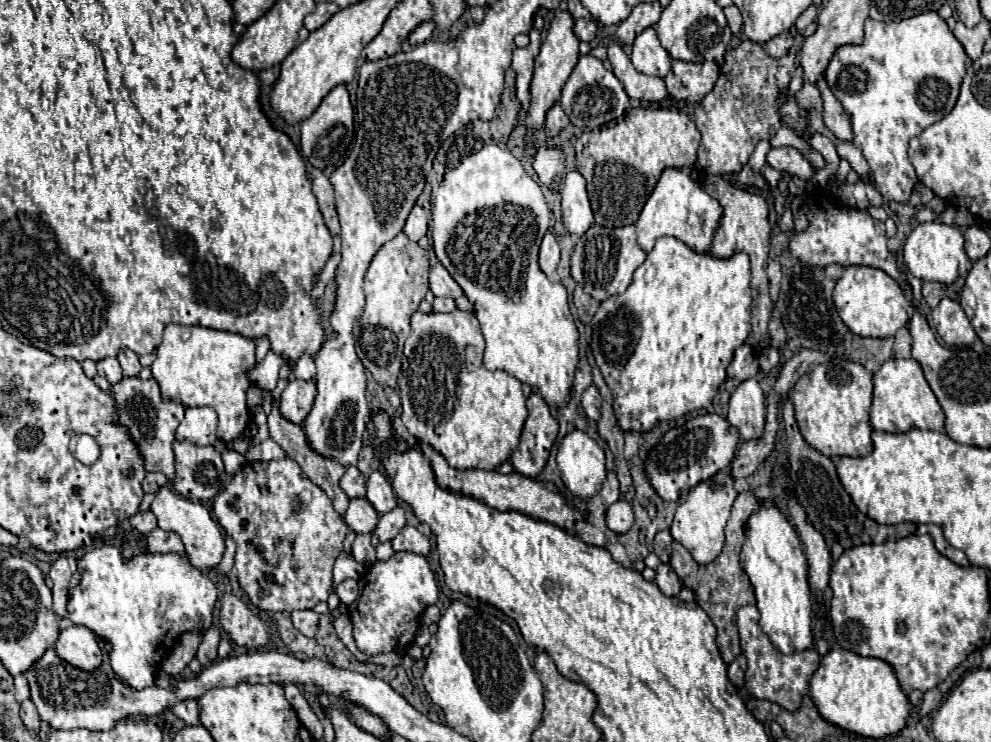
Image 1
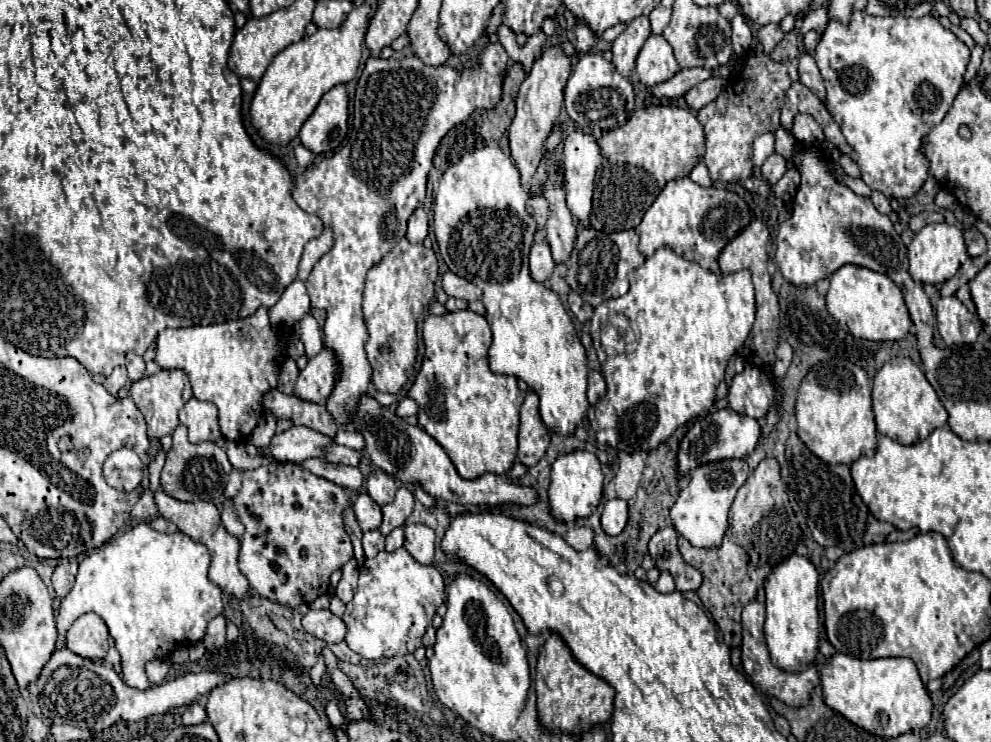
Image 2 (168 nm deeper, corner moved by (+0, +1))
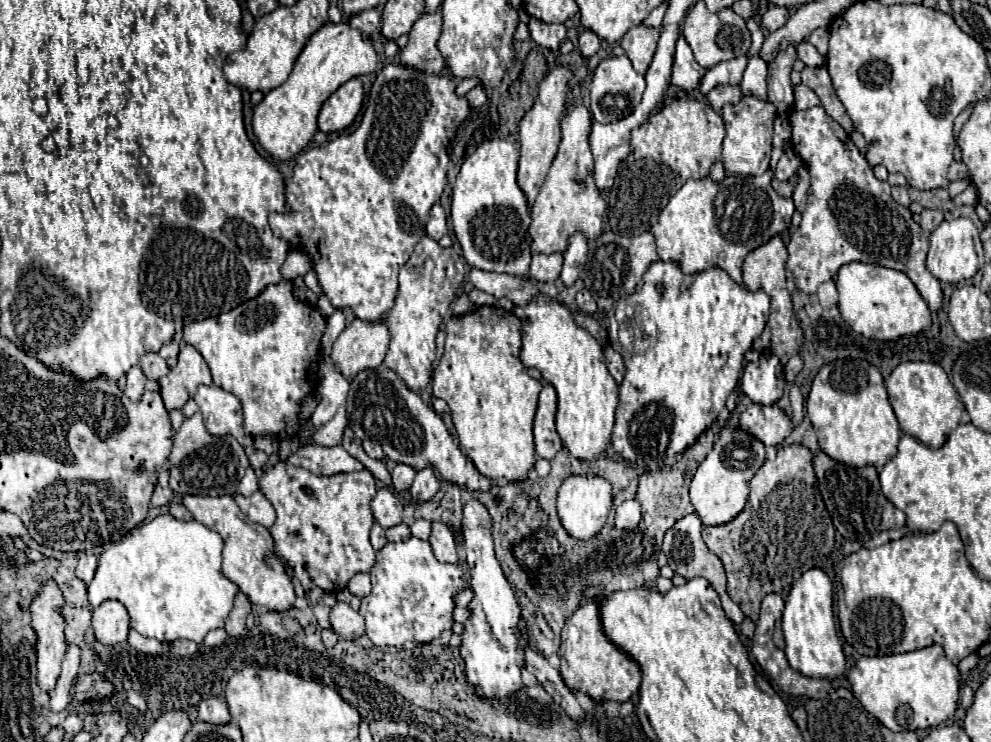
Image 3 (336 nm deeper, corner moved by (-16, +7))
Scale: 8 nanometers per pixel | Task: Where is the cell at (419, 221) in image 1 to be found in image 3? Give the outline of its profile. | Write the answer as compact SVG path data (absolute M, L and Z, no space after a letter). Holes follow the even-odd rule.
M436 202L436 204L432 206L432 212L430 212L430 222L426 224L426 234L428 234L430 238L434 238L434 240L440 240L446 232L448 232L448 228L446 228L446 212L444 212L444 208Z

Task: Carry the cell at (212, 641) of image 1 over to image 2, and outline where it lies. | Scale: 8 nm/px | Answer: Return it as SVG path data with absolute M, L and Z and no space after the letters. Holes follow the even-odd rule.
M216 616L214 620L210 620L208 628L206 628L206 636L204 636L204 646L206 650L214 650L224 646L226 642L226 620L224 616Z

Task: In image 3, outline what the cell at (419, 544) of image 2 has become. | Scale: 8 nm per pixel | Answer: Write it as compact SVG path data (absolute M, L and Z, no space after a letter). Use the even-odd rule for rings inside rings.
M432 522L432 536L430 536L430 544L434 548L434 554L440 562L452 562L458 564L458 552L456 552L456 544L452 538L452 532L446 524L442 522Z

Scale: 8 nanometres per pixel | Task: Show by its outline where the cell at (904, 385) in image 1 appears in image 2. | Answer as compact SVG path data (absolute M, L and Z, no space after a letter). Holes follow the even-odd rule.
M898 356L888 360L872 380L872 406L876 416L876 428L880 434L900 442L912 444L924 440L932 430L942 428L948 420L948 412L942 406L938 394L926 380L924 372L910 358Z

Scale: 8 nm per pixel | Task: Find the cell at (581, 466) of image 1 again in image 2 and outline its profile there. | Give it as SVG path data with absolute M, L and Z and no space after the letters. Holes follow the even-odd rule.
M588 450L560 454L552 464L552 484L548 490L554 518L560 522L568 522L574 518L586 518L596 512L596 506L602 498L602 480L604 474L600 470L600 460L596 458L596 454Z

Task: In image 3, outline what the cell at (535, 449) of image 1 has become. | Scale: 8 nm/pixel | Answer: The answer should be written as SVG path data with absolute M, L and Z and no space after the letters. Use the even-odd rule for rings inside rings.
M544 384L544 390L540 392L536 420L534 420L534 444L536 444L536 454L546 460L552 460L556 452L562 450L562 440L554 426L556 406L558 406L556 390L550 384Z

